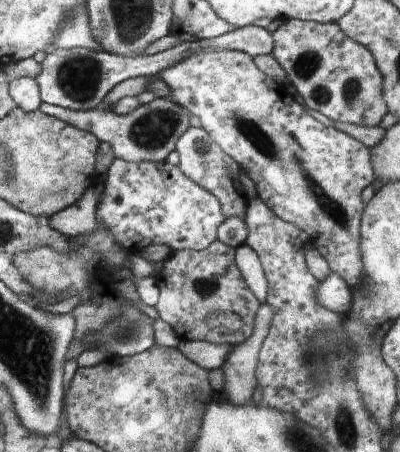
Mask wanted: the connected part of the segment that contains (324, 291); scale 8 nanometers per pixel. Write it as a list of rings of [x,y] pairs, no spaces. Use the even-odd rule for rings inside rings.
[[[329,272],[329,276],[325,280],[319,280],[317,284],[319,284],[315,288],[317,302],[323,308],[343,316],[349,313],[349,310],[351,310],[352,294],[349,286],[345,284],[345,280],[337,272]]]

